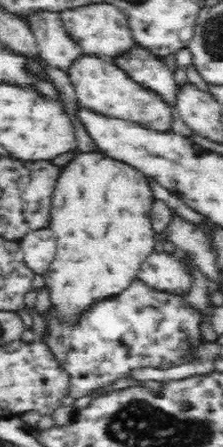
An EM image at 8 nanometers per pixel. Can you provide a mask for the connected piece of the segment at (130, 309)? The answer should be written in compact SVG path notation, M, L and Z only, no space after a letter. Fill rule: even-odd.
M137 276L129 282L125 290L89 304L87 309L81 310L73 318L66 318L64 311L56 303L52 303L43 314L47 334L40 341L53 353L59 369L67 373L67 396L77 399L91 394L97 388L126 378L127 370L135 366L169 368L187 362L201 341L199 325L202 319L198 310L184 305L182 297L154 289Z

